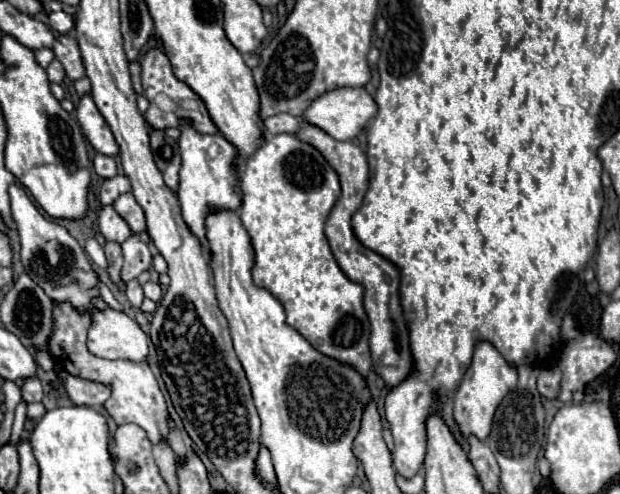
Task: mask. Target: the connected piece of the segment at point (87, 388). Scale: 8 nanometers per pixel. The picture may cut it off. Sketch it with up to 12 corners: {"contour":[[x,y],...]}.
{"contour":[[67,377],[65,393],[75,405],[103,405],[107,385]]}

